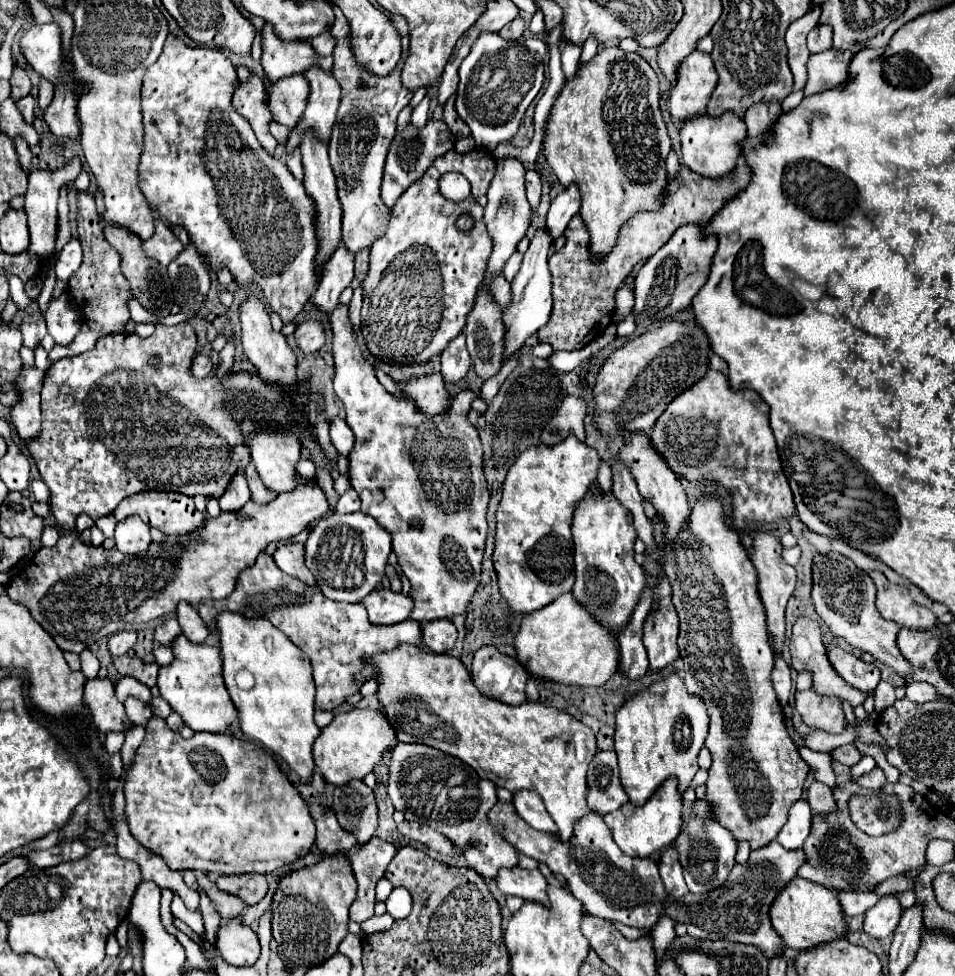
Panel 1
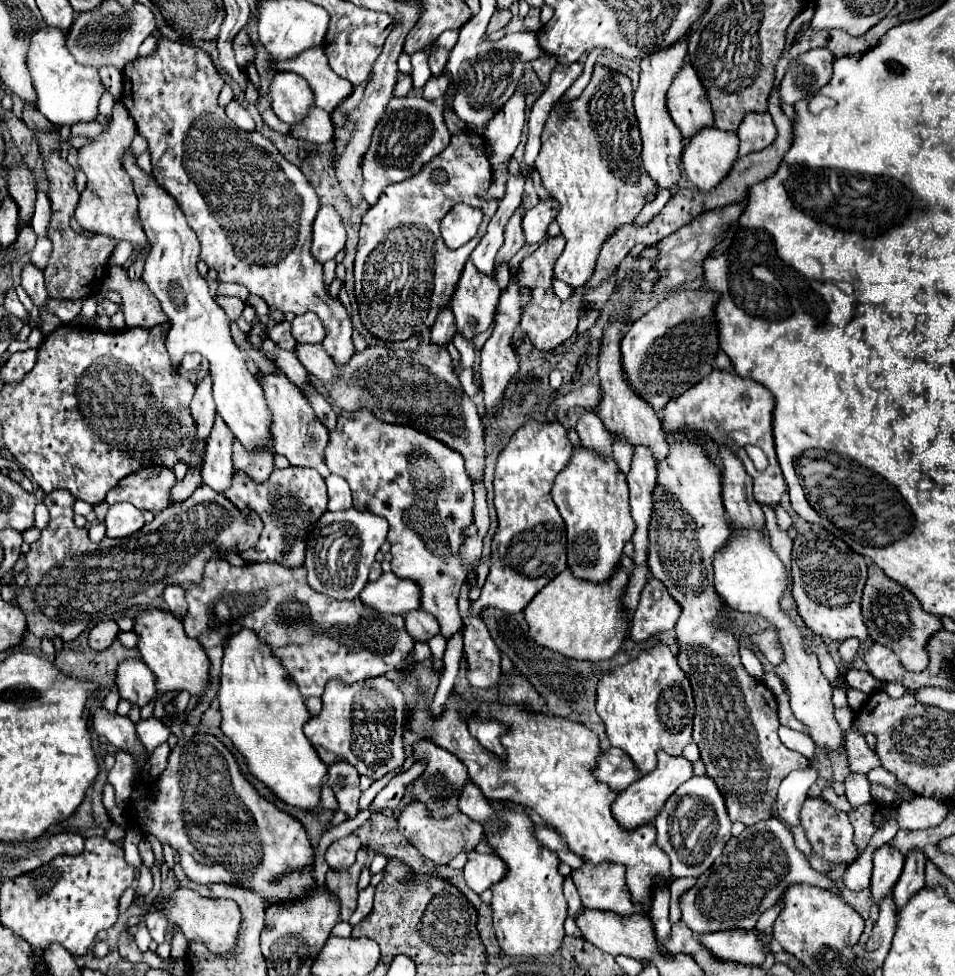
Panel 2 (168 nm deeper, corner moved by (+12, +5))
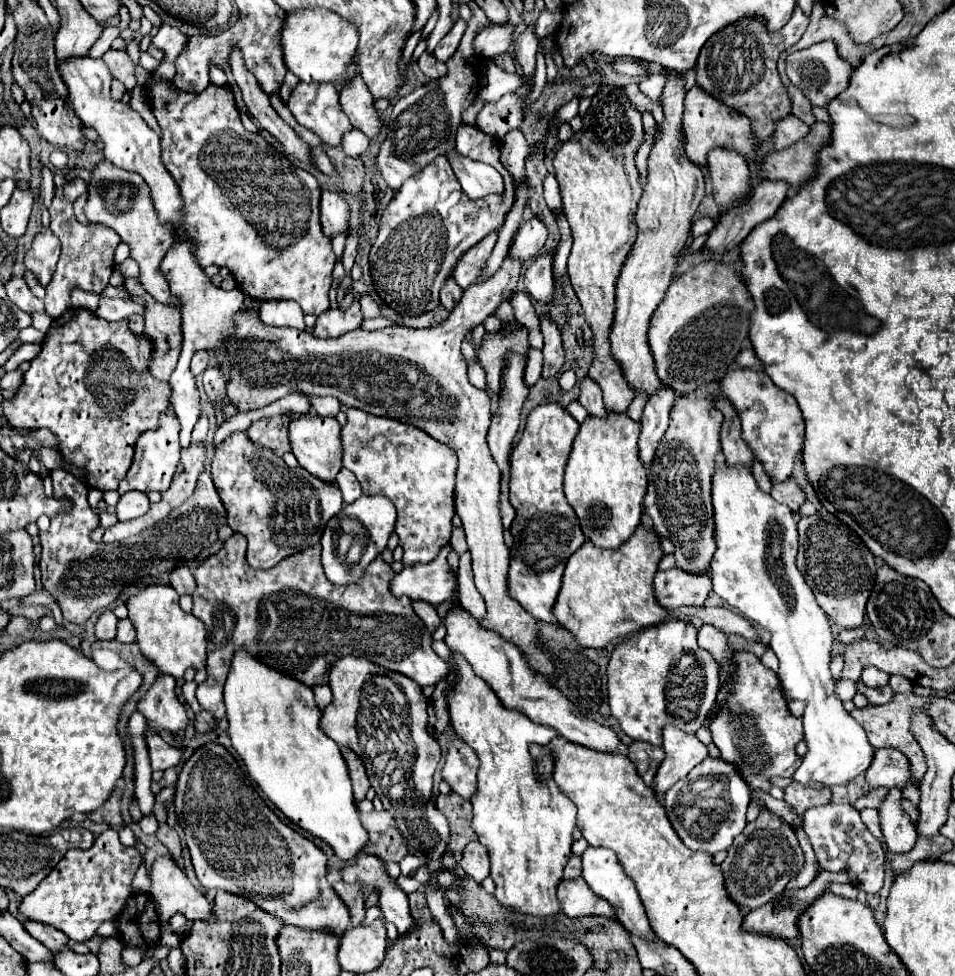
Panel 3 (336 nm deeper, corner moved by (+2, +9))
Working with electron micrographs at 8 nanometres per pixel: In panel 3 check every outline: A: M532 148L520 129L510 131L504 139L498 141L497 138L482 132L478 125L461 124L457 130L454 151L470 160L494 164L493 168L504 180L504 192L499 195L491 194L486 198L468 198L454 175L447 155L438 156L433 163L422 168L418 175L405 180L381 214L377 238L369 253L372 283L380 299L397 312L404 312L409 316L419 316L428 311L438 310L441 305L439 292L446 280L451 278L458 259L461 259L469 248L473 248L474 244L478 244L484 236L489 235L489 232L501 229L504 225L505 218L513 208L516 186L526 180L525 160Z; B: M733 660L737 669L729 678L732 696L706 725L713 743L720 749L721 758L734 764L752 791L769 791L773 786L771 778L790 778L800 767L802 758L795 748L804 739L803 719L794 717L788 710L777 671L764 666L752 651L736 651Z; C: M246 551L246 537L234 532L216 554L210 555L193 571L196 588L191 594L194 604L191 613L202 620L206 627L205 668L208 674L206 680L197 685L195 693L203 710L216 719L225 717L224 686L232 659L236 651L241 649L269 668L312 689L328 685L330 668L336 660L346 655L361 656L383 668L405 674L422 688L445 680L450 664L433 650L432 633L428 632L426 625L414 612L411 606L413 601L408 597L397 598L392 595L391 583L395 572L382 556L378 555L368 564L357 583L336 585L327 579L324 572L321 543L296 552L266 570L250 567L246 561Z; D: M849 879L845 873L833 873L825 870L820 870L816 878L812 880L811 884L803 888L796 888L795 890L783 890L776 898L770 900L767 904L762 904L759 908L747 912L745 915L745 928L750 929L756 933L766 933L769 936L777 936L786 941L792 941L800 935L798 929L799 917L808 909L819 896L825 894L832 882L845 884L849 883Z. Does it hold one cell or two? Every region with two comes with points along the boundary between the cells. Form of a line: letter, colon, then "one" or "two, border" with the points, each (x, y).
A: two, border (500, 141), (501, 163), (513, 177), (516, 185)
B: one
C: one
D: one

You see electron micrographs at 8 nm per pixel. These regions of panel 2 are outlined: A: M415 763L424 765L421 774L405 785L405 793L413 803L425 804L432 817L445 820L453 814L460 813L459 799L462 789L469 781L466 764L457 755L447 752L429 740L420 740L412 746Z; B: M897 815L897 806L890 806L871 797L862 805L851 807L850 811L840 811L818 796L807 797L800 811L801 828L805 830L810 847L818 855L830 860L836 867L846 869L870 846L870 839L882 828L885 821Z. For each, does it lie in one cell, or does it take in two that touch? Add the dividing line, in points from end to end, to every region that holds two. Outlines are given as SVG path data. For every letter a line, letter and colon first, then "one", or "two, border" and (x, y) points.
A: one
B: two, border (847, 811), (846, 814), (853, 831), (852, 840), (859, 854)

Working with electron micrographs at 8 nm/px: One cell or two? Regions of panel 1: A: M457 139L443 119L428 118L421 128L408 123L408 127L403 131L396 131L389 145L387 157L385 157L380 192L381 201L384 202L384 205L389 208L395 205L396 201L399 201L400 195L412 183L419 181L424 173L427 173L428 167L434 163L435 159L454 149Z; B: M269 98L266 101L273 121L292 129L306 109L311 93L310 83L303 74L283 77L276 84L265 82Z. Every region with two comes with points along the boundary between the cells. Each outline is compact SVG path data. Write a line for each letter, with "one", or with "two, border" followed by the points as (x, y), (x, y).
A: one
B: one

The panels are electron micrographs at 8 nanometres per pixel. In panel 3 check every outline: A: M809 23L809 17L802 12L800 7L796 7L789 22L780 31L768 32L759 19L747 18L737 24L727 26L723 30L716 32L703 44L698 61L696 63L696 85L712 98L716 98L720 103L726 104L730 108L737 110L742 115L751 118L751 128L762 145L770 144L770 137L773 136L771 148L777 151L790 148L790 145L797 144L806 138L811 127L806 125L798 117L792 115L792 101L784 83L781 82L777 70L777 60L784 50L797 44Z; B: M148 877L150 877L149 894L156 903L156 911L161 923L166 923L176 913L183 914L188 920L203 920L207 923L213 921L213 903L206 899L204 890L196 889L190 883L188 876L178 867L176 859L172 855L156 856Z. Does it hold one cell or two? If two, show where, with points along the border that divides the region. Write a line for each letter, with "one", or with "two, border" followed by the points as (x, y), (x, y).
A: two, border (791, 115), (787, 115), (774, 126), (773, 135)
B: one

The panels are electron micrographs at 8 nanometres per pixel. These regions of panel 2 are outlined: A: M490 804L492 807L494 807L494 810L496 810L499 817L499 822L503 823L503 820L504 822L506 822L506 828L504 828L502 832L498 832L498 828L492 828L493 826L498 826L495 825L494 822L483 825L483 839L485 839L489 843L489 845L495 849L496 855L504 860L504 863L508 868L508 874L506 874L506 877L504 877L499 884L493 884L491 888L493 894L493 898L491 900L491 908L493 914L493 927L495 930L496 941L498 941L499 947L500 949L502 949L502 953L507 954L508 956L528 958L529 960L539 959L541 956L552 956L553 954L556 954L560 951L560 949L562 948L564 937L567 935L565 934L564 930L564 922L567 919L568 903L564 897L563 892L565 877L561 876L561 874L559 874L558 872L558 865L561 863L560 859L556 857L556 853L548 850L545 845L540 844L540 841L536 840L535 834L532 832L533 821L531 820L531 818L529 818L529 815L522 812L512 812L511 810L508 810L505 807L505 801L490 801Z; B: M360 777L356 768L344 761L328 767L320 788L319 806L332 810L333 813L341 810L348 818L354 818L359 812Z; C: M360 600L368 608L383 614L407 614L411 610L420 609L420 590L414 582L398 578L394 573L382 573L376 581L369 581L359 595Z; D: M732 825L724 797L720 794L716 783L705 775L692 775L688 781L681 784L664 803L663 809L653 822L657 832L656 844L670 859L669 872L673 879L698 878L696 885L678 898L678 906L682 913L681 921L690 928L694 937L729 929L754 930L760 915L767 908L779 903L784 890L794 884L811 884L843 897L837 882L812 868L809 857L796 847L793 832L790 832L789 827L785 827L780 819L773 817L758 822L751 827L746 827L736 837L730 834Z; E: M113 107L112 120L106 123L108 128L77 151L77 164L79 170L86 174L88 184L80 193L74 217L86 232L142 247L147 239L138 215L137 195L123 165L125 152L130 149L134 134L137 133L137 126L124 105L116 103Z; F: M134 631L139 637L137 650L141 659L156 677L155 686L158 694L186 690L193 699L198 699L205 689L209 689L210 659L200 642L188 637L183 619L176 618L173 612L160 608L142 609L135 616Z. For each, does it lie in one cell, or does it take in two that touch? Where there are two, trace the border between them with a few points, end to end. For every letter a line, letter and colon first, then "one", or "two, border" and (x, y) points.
A: one
B: two, border (323, 782), (333, 791), (338, 810)
C: one
D: two, border (731, 836), (707, 870), (697, 877)
E: one
F: one

